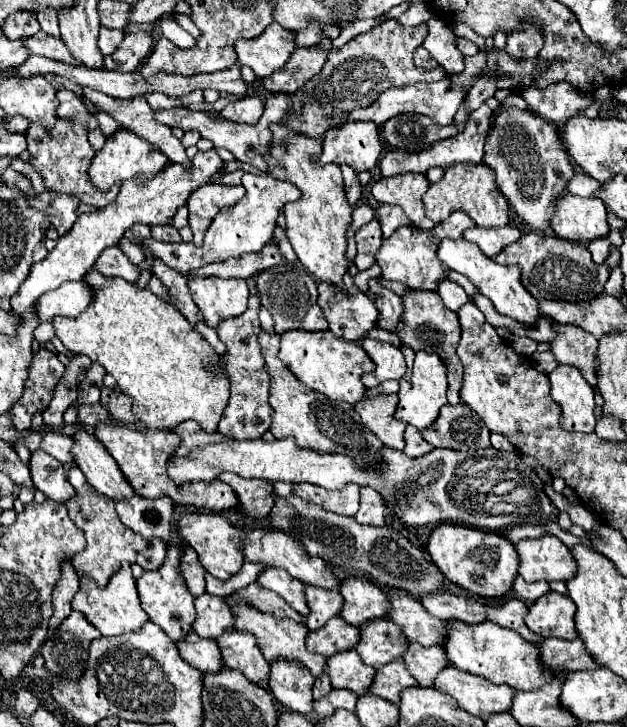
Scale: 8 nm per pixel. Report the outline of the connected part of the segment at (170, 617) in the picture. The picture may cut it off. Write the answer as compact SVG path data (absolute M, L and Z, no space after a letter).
M182 544L170 546L170 550L166 552L164 564L158 570L144 572L138 578L138 594L140 594L140 600L142 600L142 608L148 612L150 620L154 624L158 624L174 642L180 642L192 630L192 622L196 618L194 596L188 594L188 588L184 584L184 578L182 578L180 570L178 570L182 550L184 550Z

